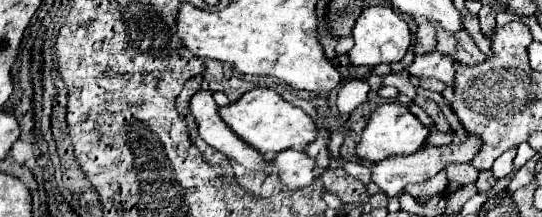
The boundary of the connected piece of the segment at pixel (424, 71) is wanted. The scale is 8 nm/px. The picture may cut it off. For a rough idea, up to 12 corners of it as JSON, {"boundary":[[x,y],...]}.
{"boundary":[[439,50],[415,54],[407,72],[451,86],[453,60]]}

